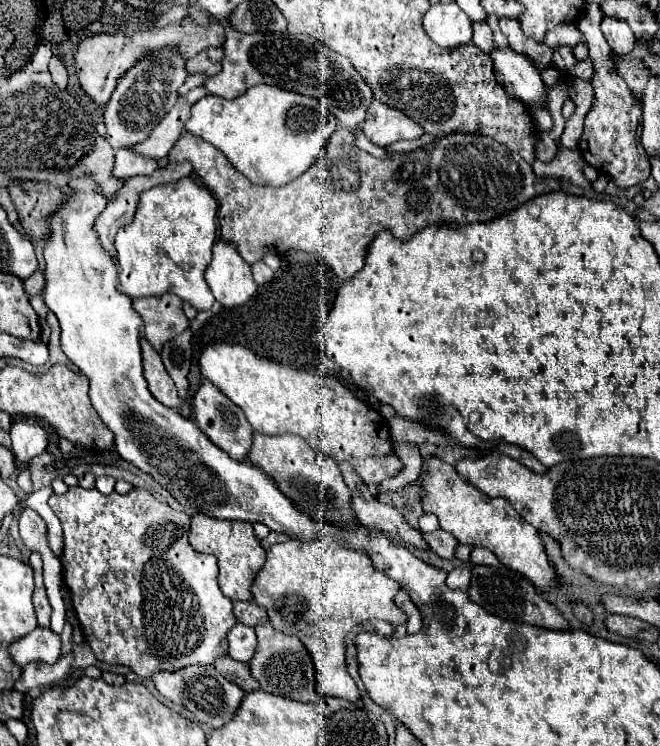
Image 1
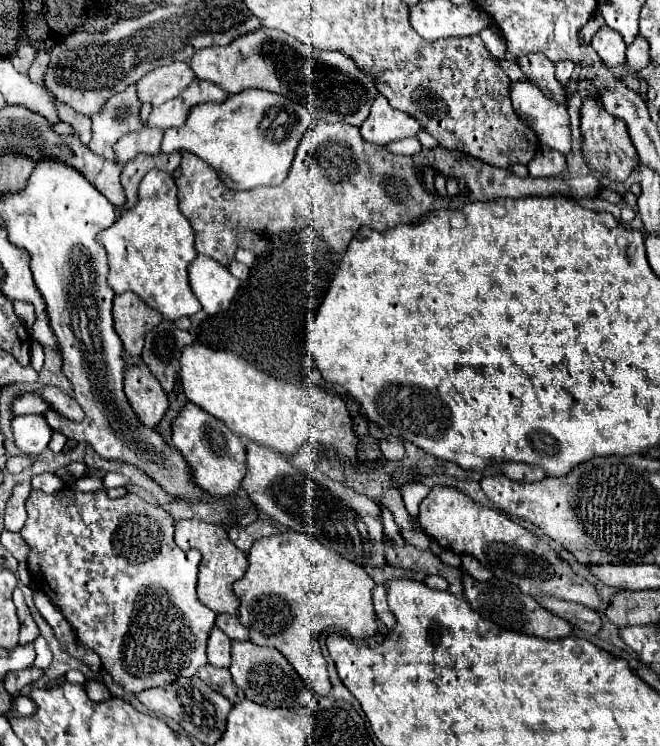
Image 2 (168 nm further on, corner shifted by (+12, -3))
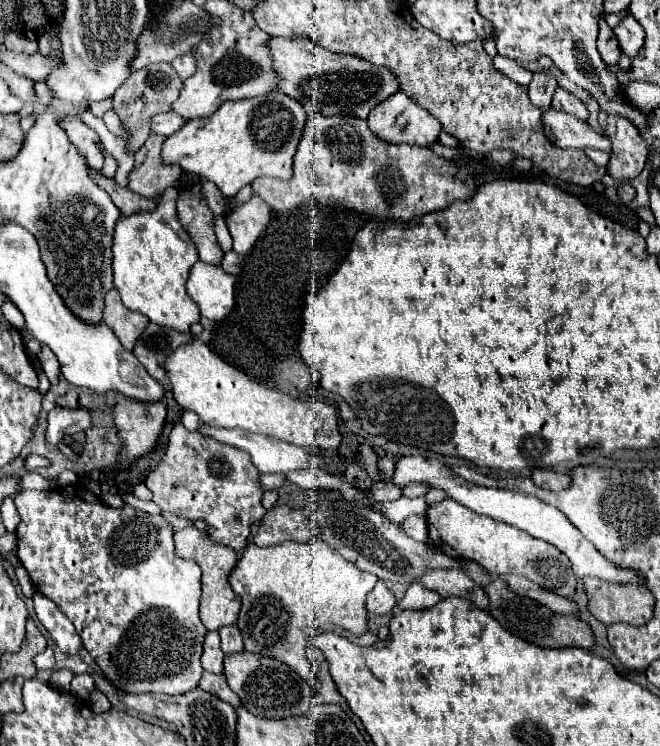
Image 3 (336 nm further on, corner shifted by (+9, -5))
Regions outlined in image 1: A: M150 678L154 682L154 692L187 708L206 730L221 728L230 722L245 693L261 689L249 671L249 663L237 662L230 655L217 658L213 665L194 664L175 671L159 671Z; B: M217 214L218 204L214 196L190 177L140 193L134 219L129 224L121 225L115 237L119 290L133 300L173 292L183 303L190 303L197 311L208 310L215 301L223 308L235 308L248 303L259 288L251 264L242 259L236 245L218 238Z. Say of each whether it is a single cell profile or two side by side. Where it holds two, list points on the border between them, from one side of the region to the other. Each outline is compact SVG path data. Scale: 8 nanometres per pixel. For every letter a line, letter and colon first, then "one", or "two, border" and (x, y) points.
A: two, border (213, 664), (222, 675), (235, 683), (244, 693)
B: two, border (218, 238), (213, 244), (210, 261), (204, 271), (204, 280), (215, 300)

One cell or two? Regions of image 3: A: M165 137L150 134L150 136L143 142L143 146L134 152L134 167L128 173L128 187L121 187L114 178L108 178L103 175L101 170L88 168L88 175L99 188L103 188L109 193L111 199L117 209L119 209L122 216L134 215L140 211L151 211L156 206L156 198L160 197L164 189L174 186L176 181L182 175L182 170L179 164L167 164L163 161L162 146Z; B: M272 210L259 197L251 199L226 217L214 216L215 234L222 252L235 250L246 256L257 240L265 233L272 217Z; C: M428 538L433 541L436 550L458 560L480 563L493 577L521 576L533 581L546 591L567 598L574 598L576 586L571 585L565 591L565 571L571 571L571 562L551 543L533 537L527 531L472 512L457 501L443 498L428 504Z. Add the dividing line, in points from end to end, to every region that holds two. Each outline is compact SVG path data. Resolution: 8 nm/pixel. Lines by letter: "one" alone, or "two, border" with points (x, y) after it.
A: two, border (127, 187), (141, 194), (155, 200)
B: two, border (224, 217), (228, 233), (231, 237), (232, 249)
C: one

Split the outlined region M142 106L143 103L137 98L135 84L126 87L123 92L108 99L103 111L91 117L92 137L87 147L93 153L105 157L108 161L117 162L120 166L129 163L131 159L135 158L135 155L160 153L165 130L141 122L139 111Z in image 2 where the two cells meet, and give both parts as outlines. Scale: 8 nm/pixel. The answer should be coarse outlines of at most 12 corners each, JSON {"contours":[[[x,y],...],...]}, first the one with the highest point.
{"contours":[[[135,84],[91,117],[87,147],[116,162],[114,144],[145,127]],[[146,123],[114,144],[116,162],[160,153],[164,129]]]}

